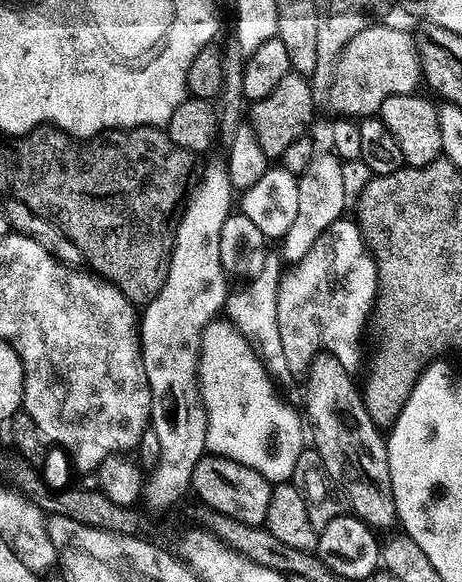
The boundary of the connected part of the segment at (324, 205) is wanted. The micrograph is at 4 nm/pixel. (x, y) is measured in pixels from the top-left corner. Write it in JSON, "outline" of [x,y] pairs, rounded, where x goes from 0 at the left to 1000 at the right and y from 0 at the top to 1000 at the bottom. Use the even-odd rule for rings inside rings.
{"outline":[[[688,263],[671,278],[671,285],[645,304],[647,364],[630,383],[628,395],[606,418],[608,436],[626,454],[656,447],[665,433],[673,433],[673,419],[699,405],[699,399],[719,381],[740,373],[740,361],[751,354],[742,326],[742,302],[736,301],[738,278],[719,263]]]}

